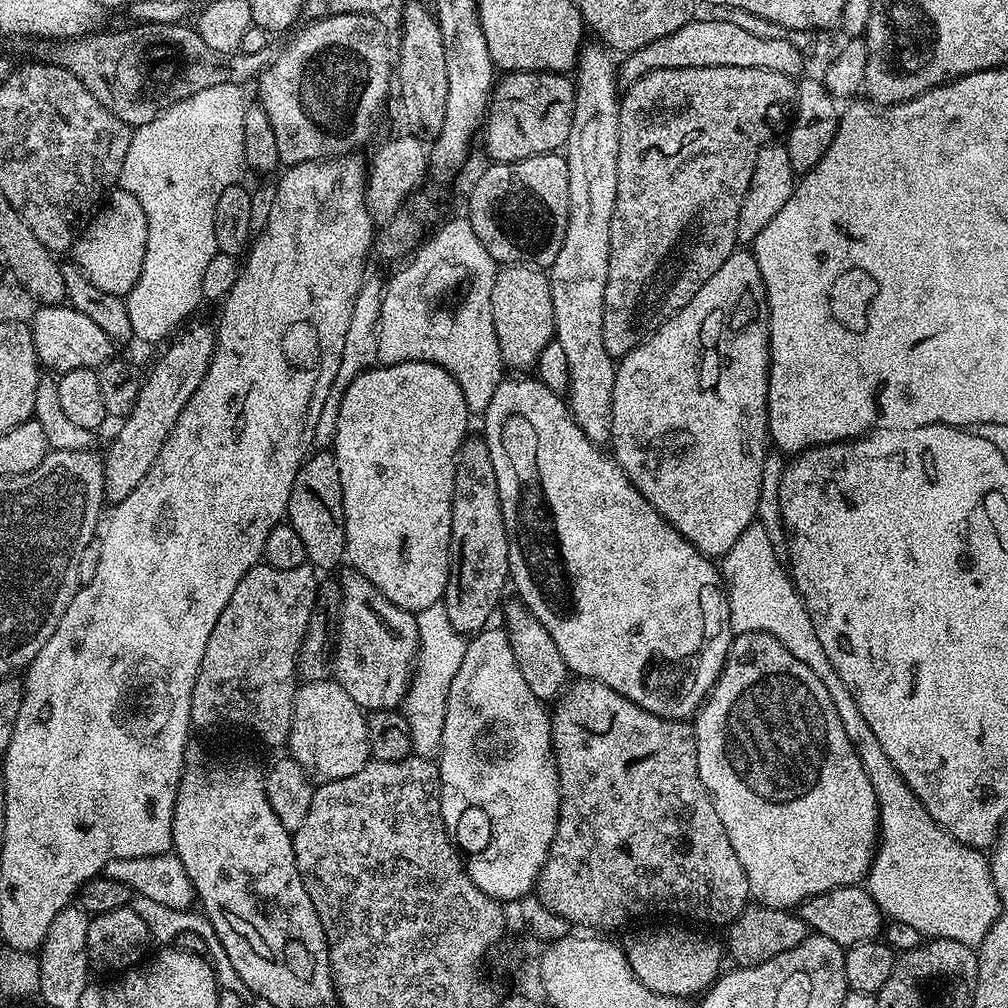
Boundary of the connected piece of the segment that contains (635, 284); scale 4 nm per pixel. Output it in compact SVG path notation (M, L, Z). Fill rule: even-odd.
M710 66L709 68L654 69L647 76L627 85L620 102L620 141L618 142L618 184L616 201L610 222L610 274L606 274L606 298L602 318L602 342L614 358L624 356L651 336L656 329L666 323L682 306L702 290L702 286L714 274L718 266L726 262L737 251L736 227L738 214L742 210L742 198L750 186L754 174L754 162L765 144L769 143L772 123L784 112L784 104L791 105L796 99L797 81L784 73L770 69L743 69L739 66Z

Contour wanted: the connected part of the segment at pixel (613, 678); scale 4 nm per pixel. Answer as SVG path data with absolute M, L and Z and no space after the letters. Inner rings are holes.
M535 378L508 379L501 379L498 390L494 390L494 398L490 398L490 406L482 413L482 438L490 450L490 462L494 462L494 478L498 478L498 498L508 539L508 574L511 587L516 587L515 595L521 604L532 611L534 618L538 618L538 622L546 626L546 634L554 638L554 646L558 646L558 654L562 654L573 677L602 682L610 686L610 690L622 694L630 702L655 716L667 720L691 721L716 684L734 635L728 609L728 593L724 587L721 569L717 565L715 568L712 565L715 563L709 557L703 556L694 545L686 542L686 538L682 538L682 534L678 534L678 530L674 530L674 526L670 526L670 522L666 522L666 518L662 518L662 514L658 514L658 510L654 510L654 506L650 506L646 498L642 498L640 491L603 447L582 434L561 393L550 390L541 380Z

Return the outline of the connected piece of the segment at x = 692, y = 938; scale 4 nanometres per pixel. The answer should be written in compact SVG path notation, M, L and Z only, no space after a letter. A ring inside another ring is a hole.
M682 928L652 930L625 944L624 951L632 973L660 996L697 995L705 991L720 972L719 950L710 941Z

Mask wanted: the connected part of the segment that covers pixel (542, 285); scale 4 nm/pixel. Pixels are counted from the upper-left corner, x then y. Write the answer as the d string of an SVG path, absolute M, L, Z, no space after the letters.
M527 264L504 266L496 273L494 290L490 294L490 310L494 318L494 334L498 334L500 357L509 369L528 368L535 365L538 354L542 354L542 346L550 342L556 335L556 302L550 298L550 282L541 269Z

